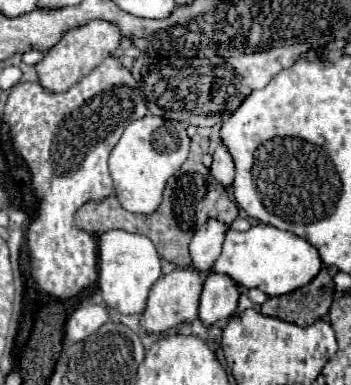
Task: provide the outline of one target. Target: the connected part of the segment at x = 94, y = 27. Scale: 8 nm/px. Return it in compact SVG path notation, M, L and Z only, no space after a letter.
M90 21L90 23L82 25L82 27L70 29L44 55L44 59L36 65L38 83L44 89L48 89L50 93L64 93L64 91L68 91L72 85L76 85L76 81L80 81L92 69L96 69L100 65L100 61L104 61L108 55L112 55L118 49L120 39L122 39L120 29L114 23L108 23L108 21Z

